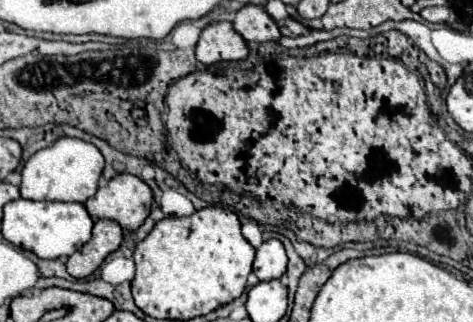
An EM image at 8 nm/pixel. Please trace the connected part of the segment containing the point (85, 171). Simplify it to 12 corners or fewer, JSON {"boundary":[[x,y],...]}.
{"boundary":[[58,138],[22,170],[26,200],[86,202],[104,156]]}

